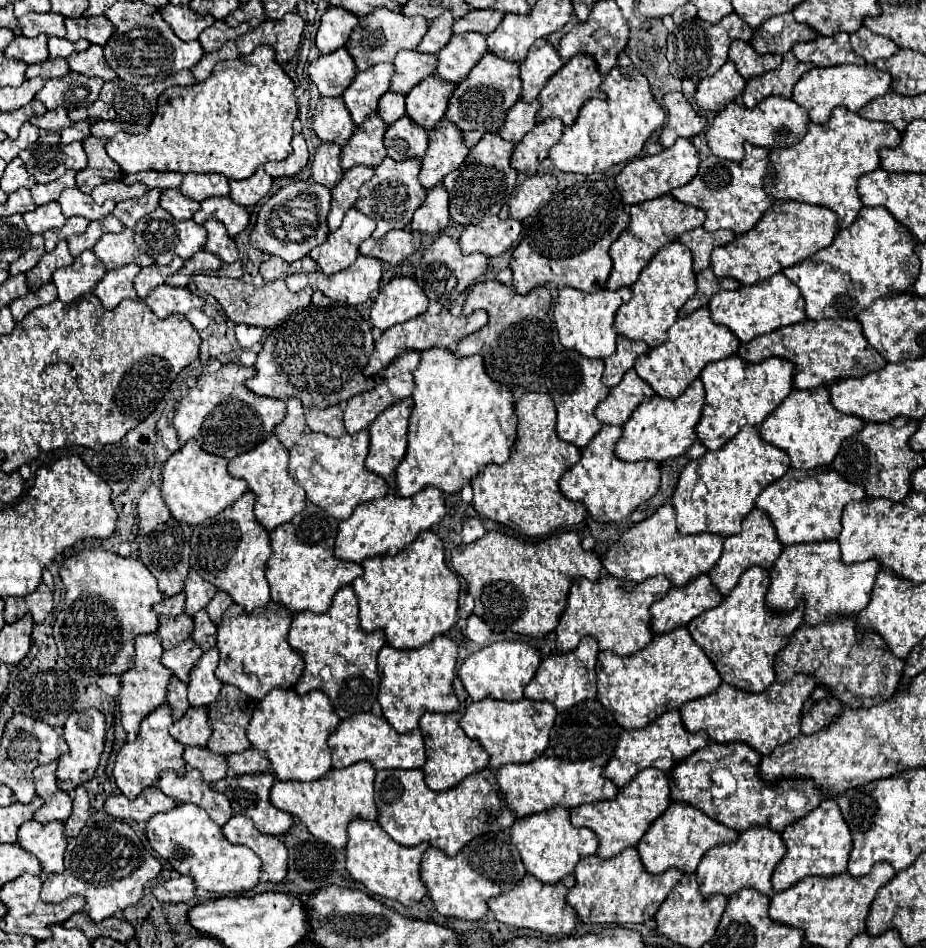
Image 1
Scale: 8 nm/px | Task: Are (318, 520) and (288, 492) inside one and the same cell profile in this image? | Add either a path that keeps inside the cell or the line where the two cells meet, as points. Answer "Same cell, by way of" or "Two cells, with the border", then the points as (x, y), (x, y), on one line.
Two cells, with the border (269, 532), (277, 528), (277, 526), (285, 524), (285, 522), (290, 522), (299, 512), (305, 509), (308, 503)

